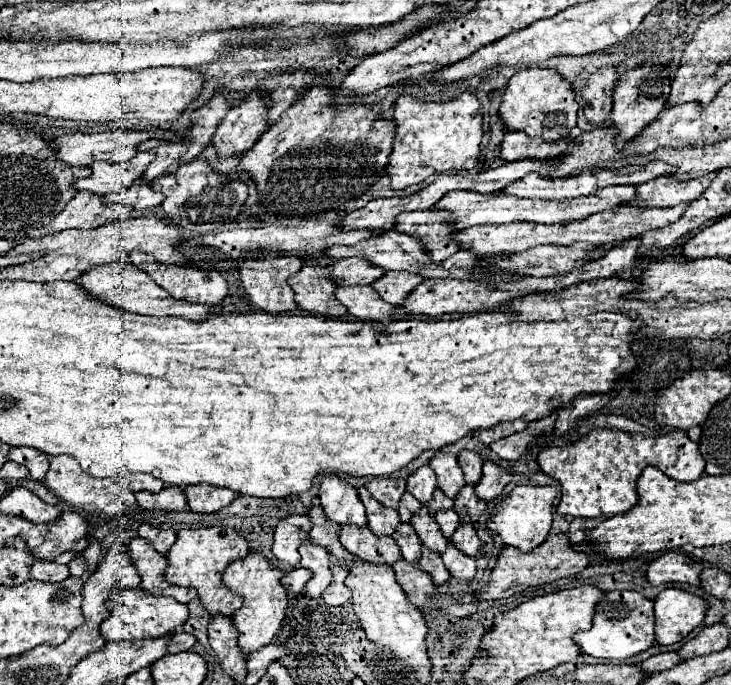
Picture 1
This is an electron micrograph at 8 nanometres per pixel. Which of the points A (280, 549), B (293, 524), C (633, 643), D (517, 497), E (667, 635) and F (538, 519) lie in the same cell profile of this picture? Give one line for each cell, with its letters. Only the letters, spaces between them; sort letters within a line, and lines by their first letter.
A B
C
D F
E

